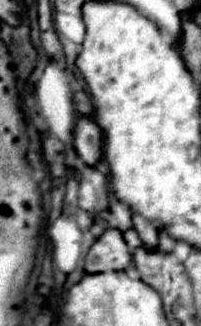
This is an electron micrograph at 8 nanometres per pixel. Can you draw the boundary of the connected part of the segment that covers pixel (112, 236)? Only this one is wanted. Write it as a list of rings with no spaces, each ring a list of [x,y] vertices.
[[[107,229],[89,249],[85,259],[85,273],[127,271],[131,265],[131,253],[123,241],[121,231]]]

